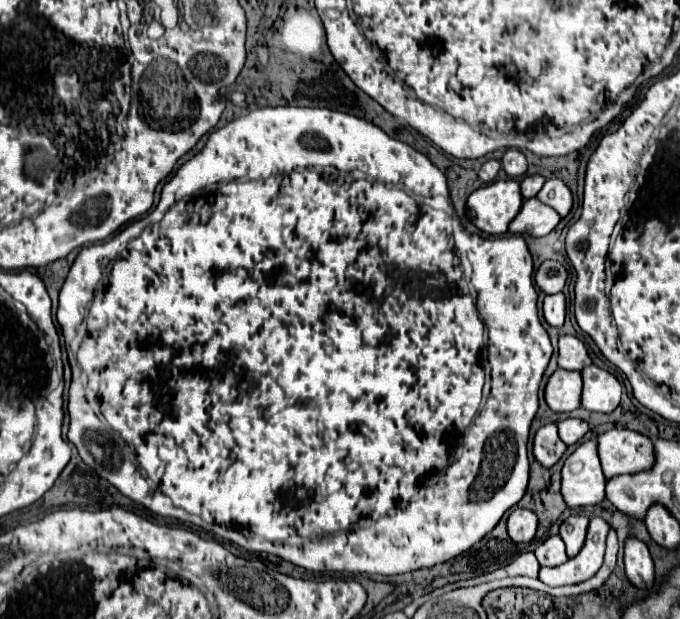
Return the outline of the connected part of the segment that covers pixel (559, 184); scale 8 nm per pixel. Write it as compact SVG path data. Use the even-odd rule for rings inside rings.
M558 178L546 180L546 184L538 192L538 200L544 202L544 204L548 204L548 206L552 206L562 218L572 208L572 194L570 194L568 186L562 180L558 180Z

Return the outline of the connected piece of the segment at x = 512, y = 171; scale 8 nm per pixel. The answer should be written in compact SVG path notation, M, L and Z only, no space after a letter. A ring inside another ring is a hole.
M516 148L506 150L504 156L502 156L502 168L504 168L504 172L506 172L508 176L512 176L512 178L524 176L526 170L528 170L526 156L524 156L520 150L516 150Z

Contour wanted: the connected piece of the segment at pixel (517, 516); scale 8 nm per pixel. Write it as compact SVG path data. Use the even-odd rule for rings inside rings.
M516 508L508 518L508 534L515 544L527 543L534 538L538 528L538 518L532 510Z

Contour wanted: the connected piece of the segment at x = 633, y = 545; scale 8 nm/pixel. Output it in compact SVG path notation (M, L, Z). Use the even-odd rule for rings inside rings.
M628 538L624 550L624 564L626 576L636 588L650 588L654 584L654 562L646 544L636 538Z

